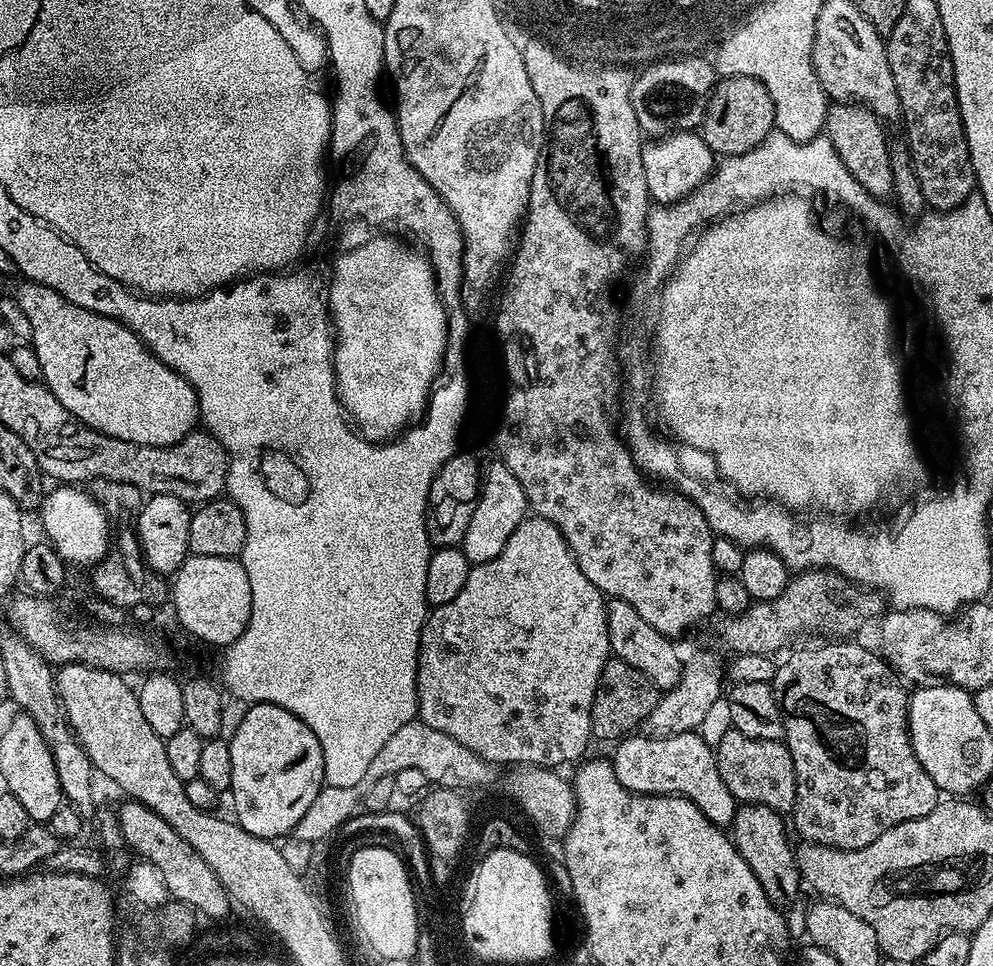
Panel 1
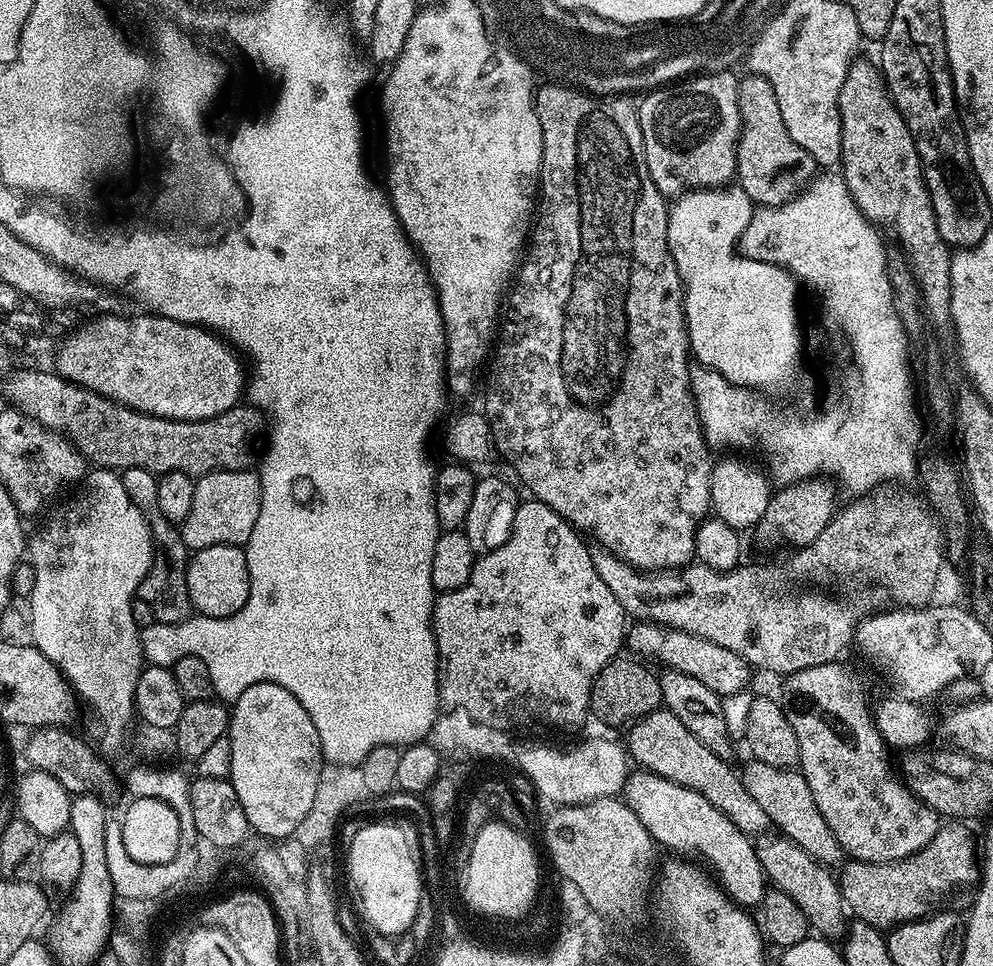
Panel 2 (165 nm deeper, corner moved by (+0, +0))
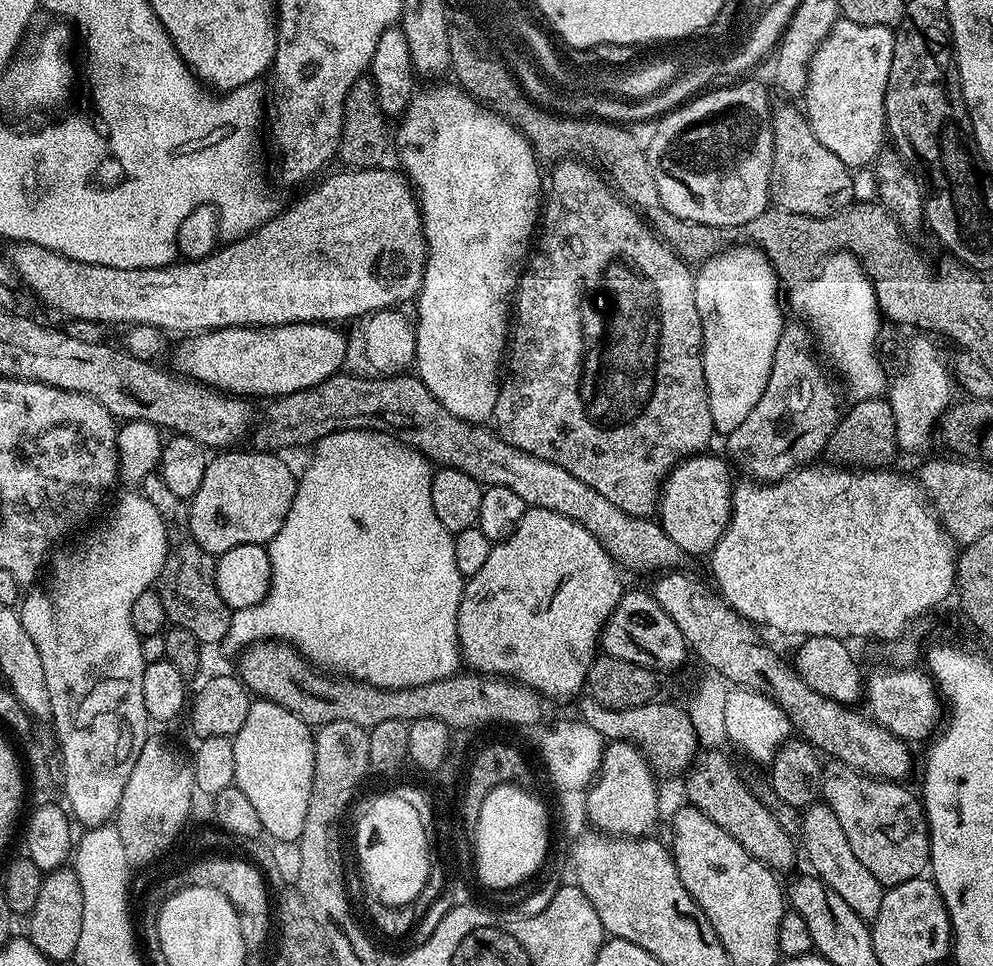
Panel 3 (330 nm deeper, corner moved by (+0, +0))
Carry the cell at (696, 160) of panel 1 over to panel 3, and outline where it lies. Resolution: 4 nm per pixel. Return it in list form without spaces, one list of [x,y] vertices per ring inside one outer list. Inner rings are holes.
[[[729,246],[723,252],[717,252],[699,265],[695,278],[694,298],[704,331],[704,377],[710,398],[710,418],[713,429],[726,438],[734,430],[738,430],[738,426],[742,426],[744,419],[750,415],[750,410],[758,406],[762,390],[766,390],[766,382],[770,378],[774,362],[774,350],[778,346],[786,317],[780,313],[780,300],[776,297],[776,271],[772,269],[772,263],[764,253],[755,246]]]

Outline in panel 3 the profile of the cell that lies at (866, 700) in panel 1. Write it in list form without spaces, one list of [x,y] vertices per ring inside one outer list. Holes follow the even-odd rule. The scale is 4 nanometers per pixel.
[[[839,762],[825,763],[823,770],[823,803],[834,810],[834,818],[838,818],[858,862],[862,862],[885,889],[923,877],[930,864],[930,842],[928,817],[924,815],[919,795],[913,789],[911,792],[904,788],[908,786],[903,783],[878,780]]]

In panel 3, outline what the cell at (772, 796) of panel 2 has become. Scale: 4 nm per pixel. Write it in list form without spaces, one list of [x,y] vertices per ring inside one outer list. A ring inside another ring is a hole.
[[[823,802],[811,804],[802,812],[802,848],[808,851],[808,864],[811,871],[820,879],[823,884],[830,886],[834,894],[838,894],[858,914],[865,922],[871,922],[878,914],[882,906],[882,898],[886,891],[884,885],[858,862],[858,857],[854,854],[854,849],[850,846],[846,834],[842,830],[838,818],[834,818],[834,810]]]

